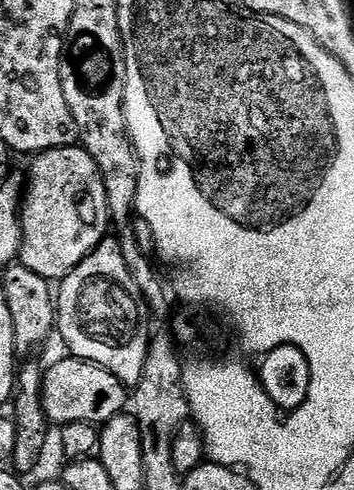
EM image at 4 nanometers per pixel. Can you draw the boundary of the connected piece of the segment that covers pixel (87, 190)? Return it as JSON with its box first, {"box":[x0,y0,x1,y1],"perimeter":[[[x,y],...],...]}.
{"box":[18,145,109,281],"perimeter":[[[82,145],[40,151],[31,163],[21,199],[23,233],[18,262],[48,281],[61,281],[109,235],[105,185],[97,161]]]}

